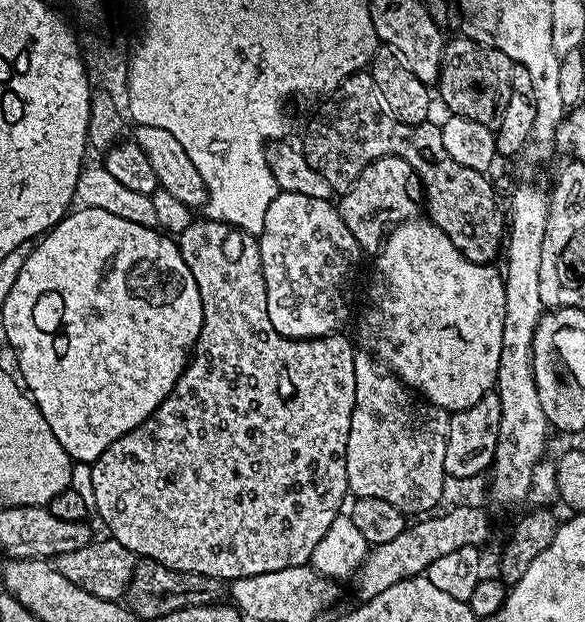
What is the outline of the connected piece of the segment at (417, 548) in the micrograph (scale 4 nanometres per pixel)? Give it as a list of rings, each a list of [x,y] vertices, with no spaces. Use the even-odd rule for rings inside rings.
[[[458,505],[447,513],[441,513],[415,520],[418,521],[415,525],[414,522],[407,524],[404,532],[396,535],[396,539],[373,546],[367,552],[356,574],[359,602],[380,595],[380,591],[392,587],[392,583],[400,583],[409,577],[425,574],[428,566],[436,563],[440,555],[446,555],[468,545],[485,546],[485,541],[490,537],[490,521],[486,518],[484,510],[477,509],[474,505]],[[438,515],[439,517],[434,517]]]

